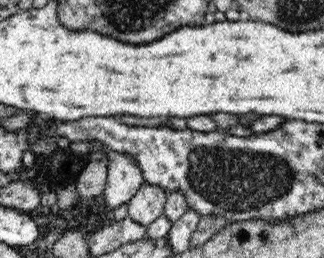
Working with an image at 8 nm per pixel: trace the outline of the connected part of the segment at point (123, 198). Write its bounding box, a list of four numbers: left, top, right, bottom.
[88,140,144,210]

